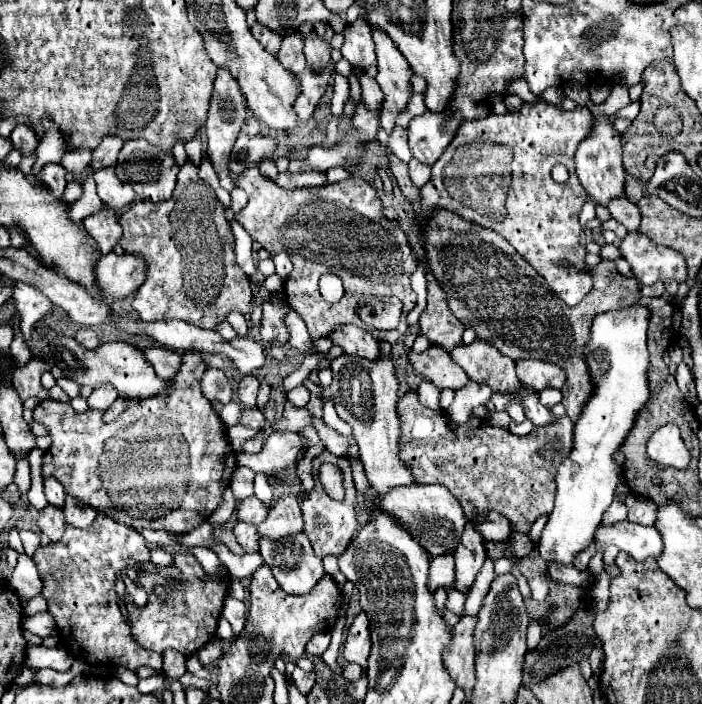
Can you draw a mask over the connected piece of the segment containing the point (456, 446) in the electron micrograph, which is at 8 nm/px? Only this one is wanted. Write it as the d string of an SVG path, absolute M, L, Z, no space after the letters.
M409 389L399 399L399 415L401 415L401 457L413 469L413 477L417 483L441 483L445 485L461 503L465 517L471 519L469 531L463 531L461 541L455 549L455 569L457 581L455 587L465 591L473 585L475 575L483 567L487 557L485 541L481 533L477 533L473 521L477 517L485 517L485 513L497 511L507 517L515 531L529 533L531 525L539 515L549 515L553 509L553 493L557 493L555 471L557 465L569 455L573 441L569 437L561 439L561 453L545 461L539 457L537 449L549 441L549 435L533 431L525 437L513 435L509 429L495 427L487 419L471 417L465 427L455 425L443 413L441 407L429 409L419 401L417 389Z

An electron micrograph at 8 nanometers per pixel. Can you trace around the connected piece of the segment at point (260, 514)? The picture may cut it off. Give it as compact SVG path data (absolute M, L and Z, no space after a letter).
M255 495L243 499L243 503L239 505L239 513L237 517L241 521L247 521L247 523L253 523L253 525L259 525L265 521L265 517L269 515L269 505L265 505L261 499L257 499Z

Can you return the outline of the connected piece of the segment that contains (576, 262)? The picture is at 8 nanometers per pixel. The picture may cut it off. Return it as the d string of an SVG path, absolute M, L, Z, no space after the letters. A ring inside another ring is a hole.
M523 103L519 111L509 111L505 115L487 115L485 119L463 121L457 129L455 139L449 143L445 153L433 165L431 181L421 187L421 211L429 213L431 209L453 211L467 221L491 227L503 235L515 251L549 283L553 291L569 305L575 307L581 299L593 289L593 275L585 263L585 247L579 243L579 213L587 201L587 193L575 175L575 151L577 145L591 133L593 113L589 107L577 107L573 111L559 109L551 103ZM563 163L569 171L565 183L555 183L551 179L551 167Z

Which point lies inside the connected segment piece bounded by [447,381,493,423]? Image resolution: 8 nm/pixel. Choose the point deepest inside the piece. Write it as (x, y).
(466, 399)

